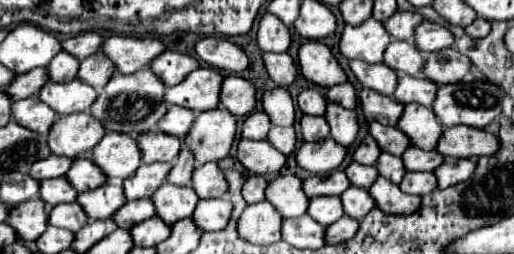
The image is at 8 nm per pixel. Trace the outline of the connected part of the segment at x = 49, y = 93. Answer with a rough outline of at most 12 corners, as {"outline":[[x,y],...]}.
{"outline":[[79,79],[49,81],[37,97],[59,115],[89,111],[97,91]]}

